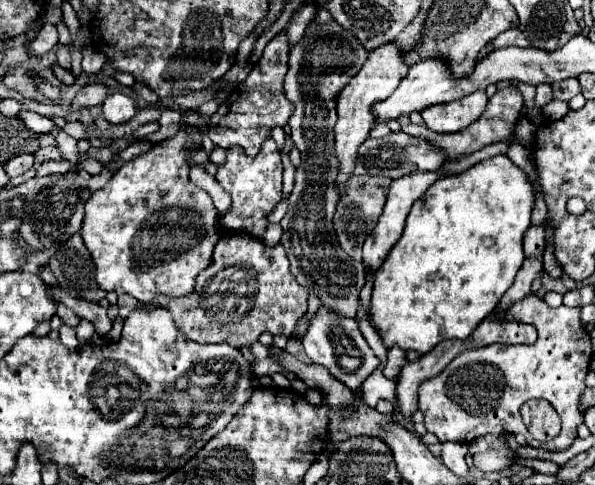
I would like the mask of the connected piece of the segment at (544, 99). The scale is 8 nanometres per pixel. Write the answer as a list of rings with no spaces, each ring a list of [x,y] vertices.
[[[540,84],[540,86],[536,86],[536,102],[538,104],[548,104],[548,102],[552,102],[554,100],[554,96],[552,96],[552,86],[548,84],[548,86],[544,86],[544,84]]]

